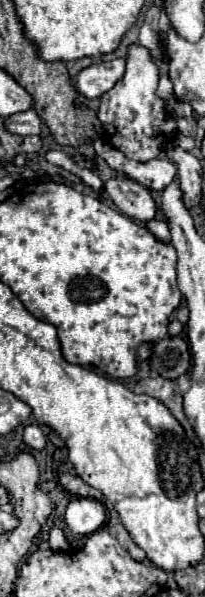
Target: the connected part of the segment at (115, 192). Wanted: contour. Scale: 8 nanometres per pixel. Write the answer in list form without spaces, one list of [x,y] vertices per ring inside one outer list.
[[[119,174],[105,182],[105,190],[123,214],[141,222],[149,222],[155,218],[155,200],[151,198],[149,190],[135,180]]]

